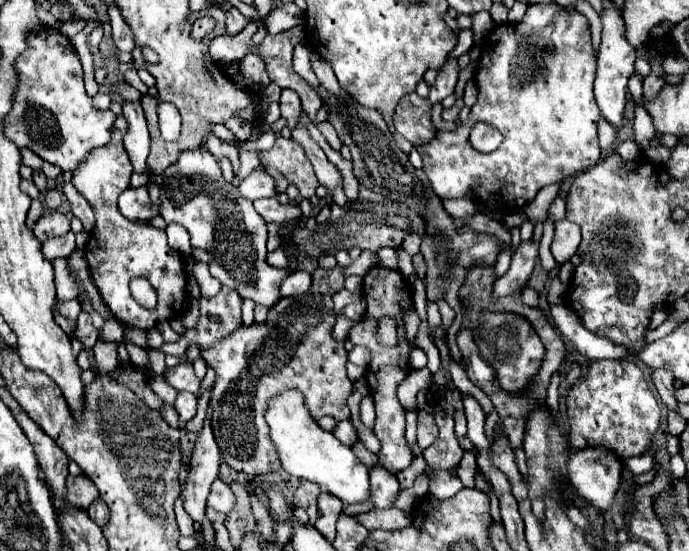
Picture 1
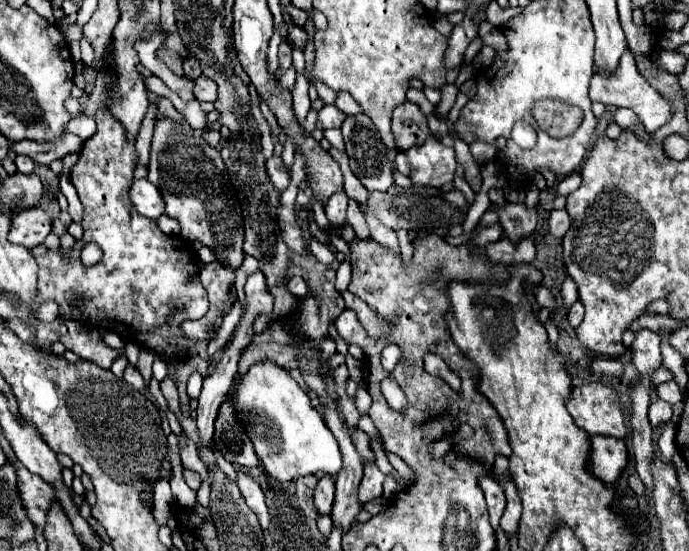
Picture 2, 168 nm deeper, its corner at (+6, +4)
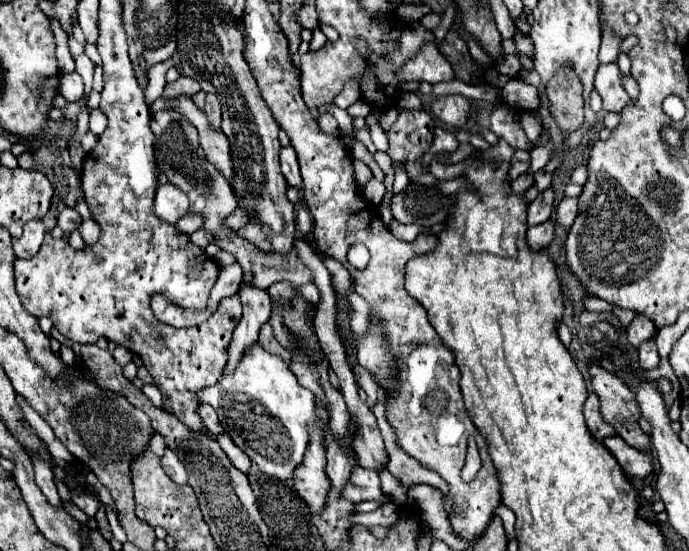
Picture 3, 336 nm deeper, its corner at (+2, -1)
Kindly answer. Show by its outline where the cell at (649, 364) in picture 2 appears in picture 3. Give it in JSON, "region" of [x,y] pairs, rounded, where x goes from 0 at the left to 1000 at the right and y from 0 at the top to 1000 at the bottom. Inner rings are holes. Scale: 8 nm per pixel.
{"region":[[[925,570],[919,577],[919,584],[910,592],[910,613],[913,613],[916,628],[927,628],[930,621],[942,617],[951,606],[951,599],[954,595],[942,577],[936,577],[933,570]]]}

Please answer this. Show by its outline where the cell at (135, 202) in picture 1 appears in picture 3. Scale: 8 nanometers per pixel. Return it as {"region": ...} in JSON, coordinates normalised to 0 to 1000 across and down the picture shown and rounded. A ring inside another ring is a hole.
{"region":[[[237,334],[228,341],[225,388],[234,399],[254,407],[260,396],[269,392],[271,381],[274,381],[274,363],[269,363],[269,352],[260,341],[251,341],[251,334]]]}

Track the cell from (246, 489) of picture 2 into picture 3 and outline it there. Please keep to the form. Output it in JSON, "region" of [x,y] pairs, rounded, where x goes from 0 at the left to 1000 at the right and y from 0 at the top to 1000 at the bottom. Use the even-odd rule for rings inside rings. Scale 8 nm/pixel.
{"region":[[[295,784],[295,788],[306,791],[309,799],[315,799],[318,809],[321,809],[321,817],[324,817],[324,820],[329,824],[329,831],[335,835],[335,842],[338,842],[344,853],[350,853],[350,857],[358,860],[358,853],[361,853],[361,846],[364,846],[364,835],[361,835],[361,828],[358,828],[353,817],[347,817],[347,813],[338,806],[338,799],[332,795],[332,788],[324,788],[324,791],[312,791],[312,788],[306,788],[306,784]]]}

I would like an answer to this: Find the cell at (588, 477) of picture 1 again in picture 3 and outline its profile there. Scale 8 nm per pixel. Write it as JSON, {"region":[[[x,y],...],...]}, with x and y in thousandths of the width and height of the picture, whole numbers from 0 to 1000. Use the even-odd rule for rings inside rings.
{"region":[[[884,791],[875,799],[875,806],[890,820],[890,828],[896,831],[896,838],[901,842],[913,868],[939,868],[951,853],[945,820],[916,813],[898,791]]]}

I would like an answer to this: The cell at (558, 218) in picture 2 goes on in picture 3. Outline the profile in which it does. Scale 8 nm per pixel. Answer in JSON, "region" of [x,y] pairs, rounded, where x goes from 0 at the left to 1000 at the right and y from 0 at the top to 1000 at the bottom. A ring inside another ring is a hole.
{"region":[[[817,359],[808,374],[808,403],[826,417],[835,396],[837,396],[837,359]]]}

